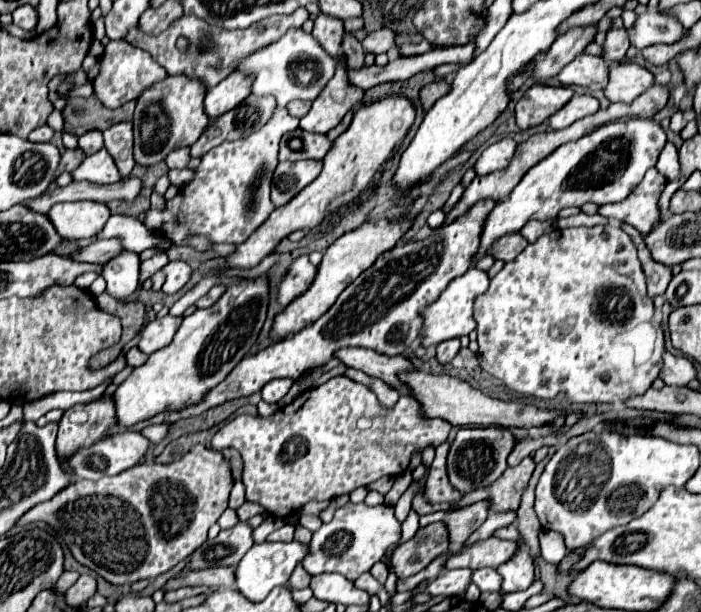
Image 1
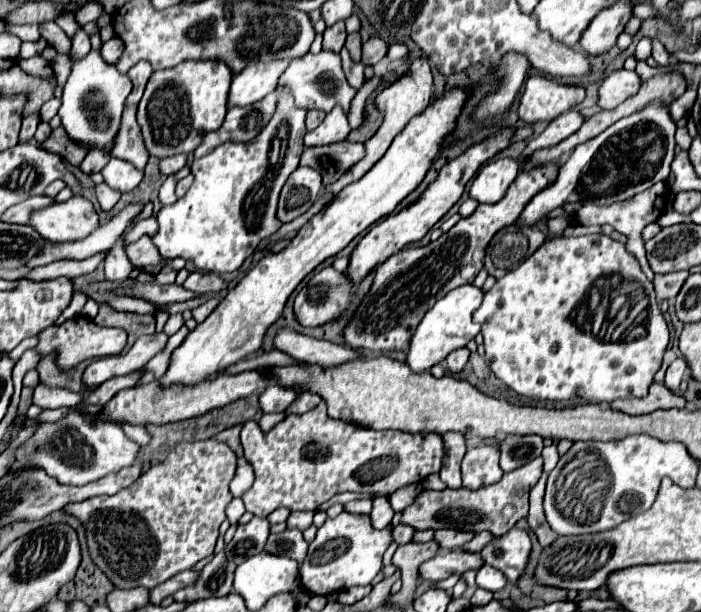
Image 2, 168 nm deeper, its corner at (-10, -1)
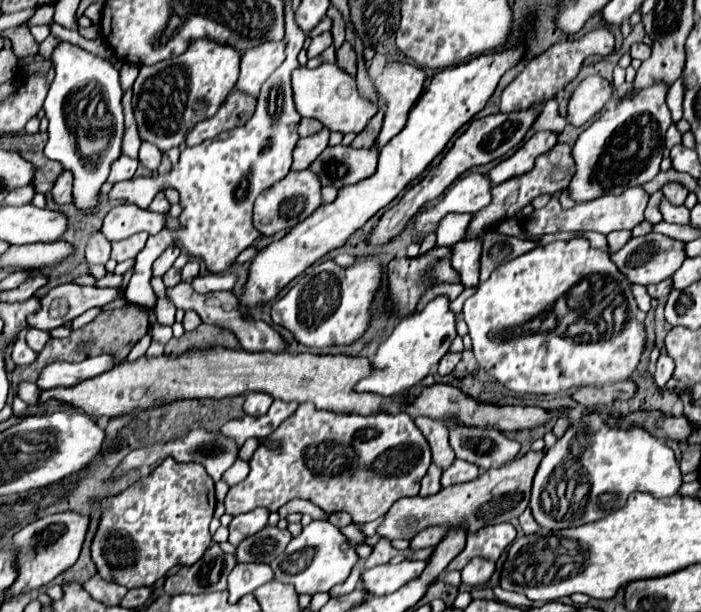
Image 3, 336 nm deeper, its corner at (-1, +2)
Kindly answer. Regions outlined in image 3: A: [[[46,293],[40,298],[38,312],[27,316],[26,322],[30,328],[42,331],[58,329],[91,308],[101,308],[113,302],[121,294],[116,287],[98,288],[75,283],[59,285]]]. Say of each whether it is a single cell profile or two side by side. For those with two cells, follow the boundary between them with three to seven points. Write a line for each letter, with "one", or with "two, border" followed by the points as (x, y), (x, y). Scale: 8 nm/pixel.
A: one

